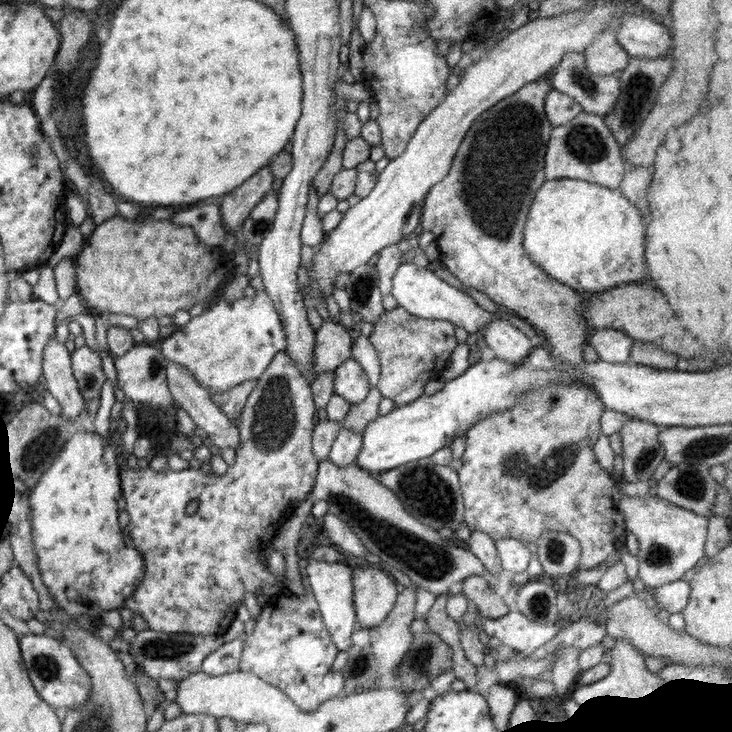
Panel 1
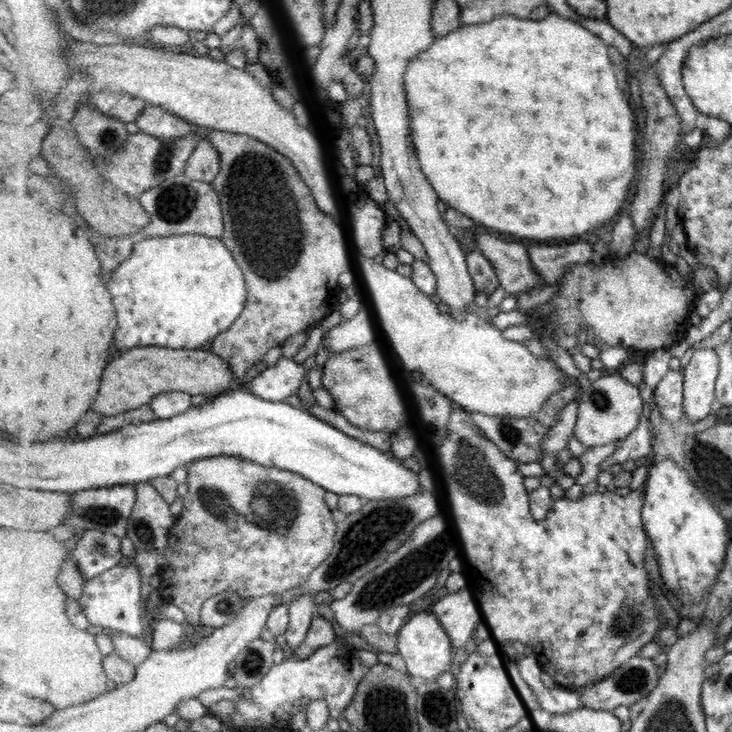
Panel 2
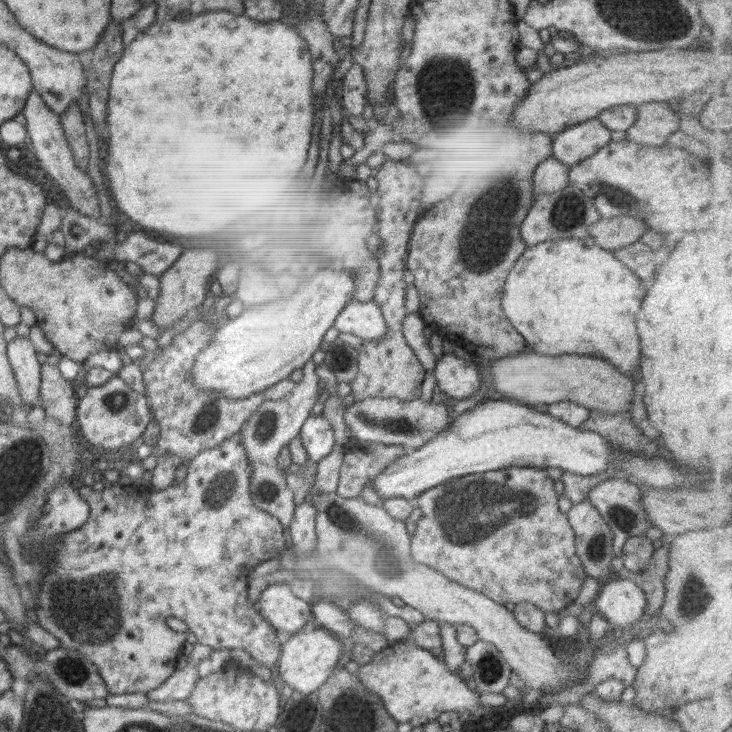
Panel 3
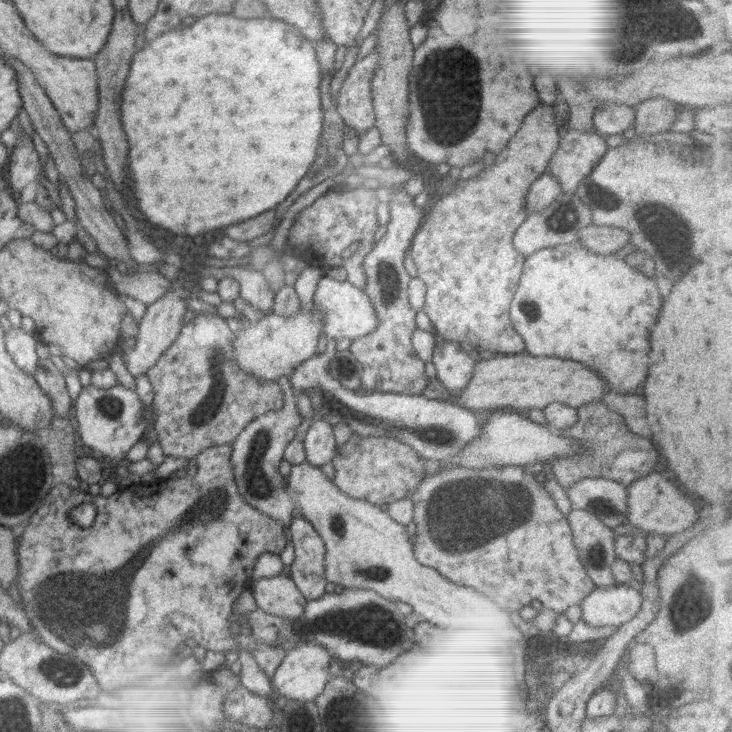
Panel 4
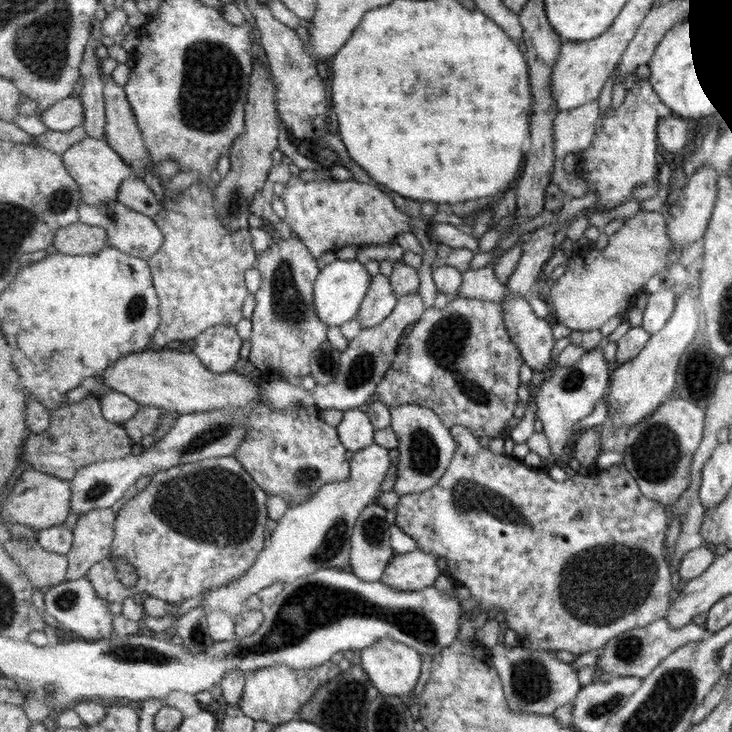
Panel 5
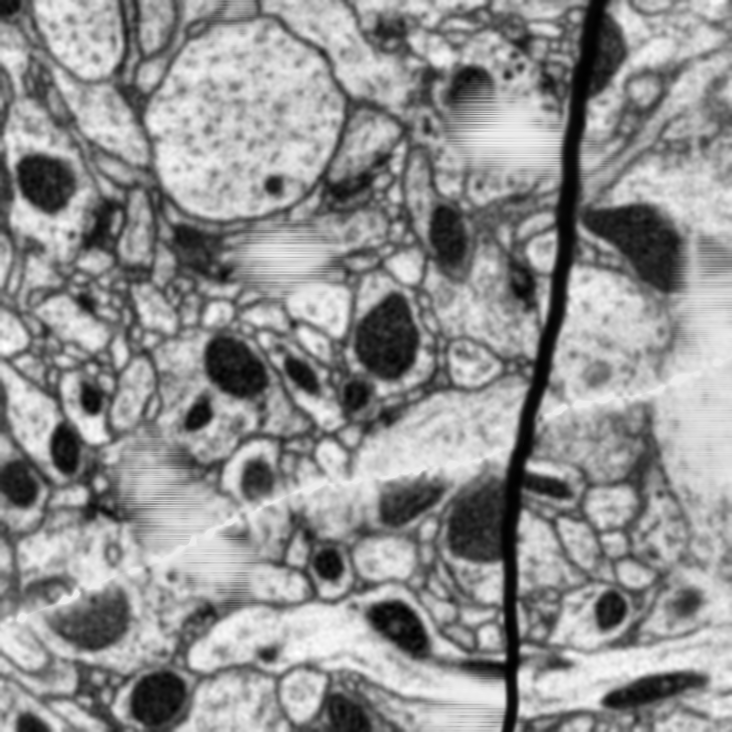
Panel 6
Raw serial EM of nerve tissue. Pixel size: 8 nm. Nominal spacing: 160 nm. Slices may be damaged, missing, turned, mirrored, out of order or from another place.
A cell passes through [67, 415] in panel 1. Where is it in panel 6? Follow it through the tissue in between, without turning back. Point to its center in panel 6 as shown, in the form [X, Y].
[8, 334]

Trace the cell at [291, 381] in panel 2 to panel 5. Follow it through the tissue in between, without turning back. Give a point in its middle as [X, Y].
[218, 347]

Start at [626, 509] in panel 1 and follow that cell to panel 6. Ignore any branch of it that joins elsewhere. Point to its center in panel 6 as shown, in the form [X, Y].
[596, 616]

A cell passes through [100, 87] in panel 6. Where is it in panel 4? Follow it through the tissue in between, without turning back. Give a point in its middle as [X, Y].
[71, 85]

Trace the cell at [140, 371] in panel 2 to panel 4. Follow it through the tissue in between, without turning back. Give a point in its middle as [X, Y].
[519, 383]

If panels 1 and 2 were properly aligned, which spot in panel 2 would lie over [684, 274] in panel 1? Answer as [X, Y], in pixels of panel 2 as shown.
[86, 336]

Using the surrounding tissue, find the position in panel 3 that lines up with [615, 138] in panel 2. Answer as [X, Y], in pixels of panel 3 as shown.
[105, 134]

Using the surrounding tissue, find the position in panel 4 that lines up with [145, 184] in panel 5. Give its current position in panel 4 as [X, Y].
[522, 193]

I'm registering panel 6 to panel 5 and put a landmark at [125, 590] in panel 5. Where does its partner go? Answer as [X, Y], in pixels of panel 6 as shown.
[547, 594]

